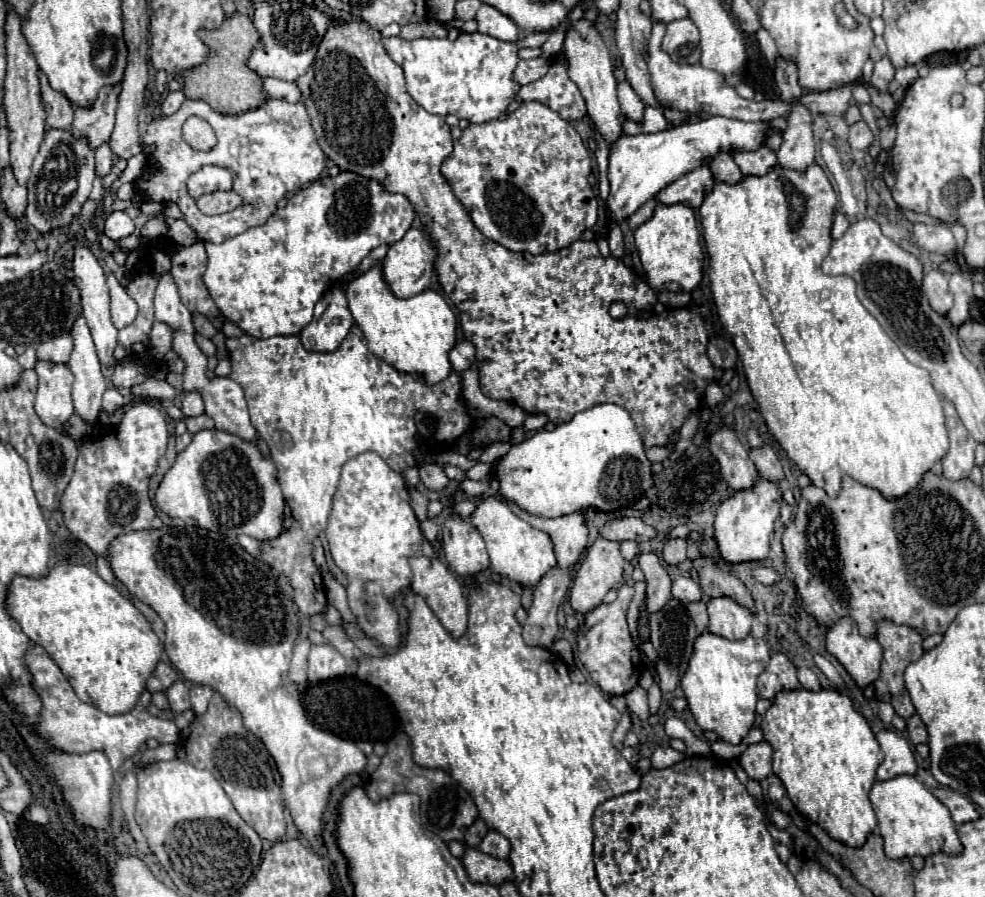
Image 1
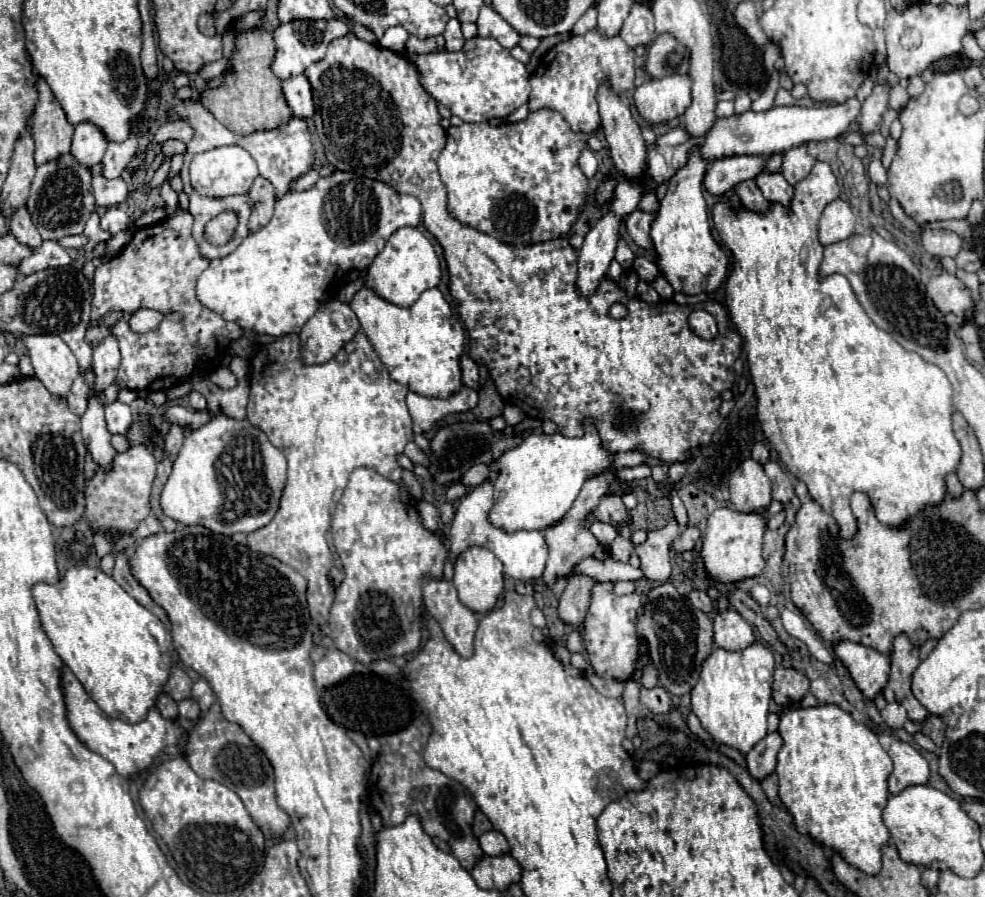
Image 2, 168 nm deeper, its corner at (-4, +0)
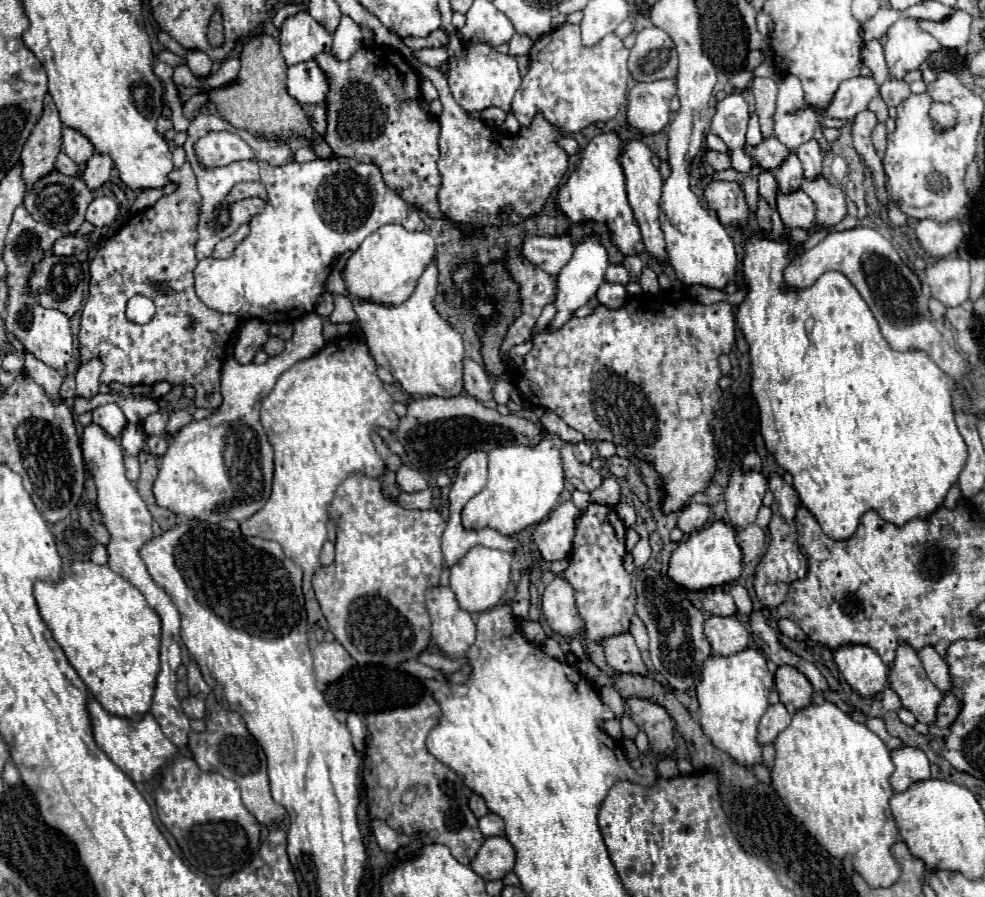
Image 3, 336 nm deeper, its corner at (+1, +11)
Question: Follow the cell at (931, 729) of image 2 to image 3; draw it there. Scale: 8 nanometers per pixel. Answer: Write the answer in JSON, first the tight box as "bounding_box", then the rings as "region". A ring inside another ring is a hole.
{"bounding_box":[936,694,960,728],"region":[[[946,694],[936,716],[936,726],[938,728],[948,728],[960,714],[960,700],[954,694]]]}

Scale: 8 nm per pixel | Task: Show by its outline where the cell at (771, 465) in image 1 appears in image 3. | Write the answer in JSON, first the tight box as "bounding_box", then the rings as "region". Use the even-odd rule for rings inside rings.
{"bounding_box":[754,474,806,608],"region":[[[772,474],[770,480],[768,480],[768,486],[774,494],[774,502],[770,506],[772,510],[772,520],[768,524],[768,534],[770,534],[770,542],[768,542],[768,550],[766,554],[762,556],[762,560],[758,562],[756,566],[756,572],[754,572],[754,590],[756,590],[756,596],[758,596],[758,602],[766,608],[776,608],[784,602],[786,598],[786,592],[788,592],[788,586],[802,578],[806,574],[806,560],[798,548],[798,542],[796,542],[796,510],[798,510],[798,496],[794,492],[792,486],[788,486],[780,476]]]}

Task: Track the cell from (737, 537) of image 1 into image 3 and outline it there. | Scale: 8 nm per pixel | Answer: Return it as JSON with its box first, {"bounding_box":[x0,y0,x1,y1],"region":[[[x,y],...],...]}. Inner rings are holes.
{"bounding_box":[666,522,742,592],"region":[[[724,522],[706,524],[702,530],[690,534],[686,544],[680,544],[672,552],[668,562],[668,572],[666,572],[668,578],[690,592],[706,590],[712,586],[726,586],[734,582],[742,572],[742,552],[734,538],[736,538],[736,532],[732,526]]]}

